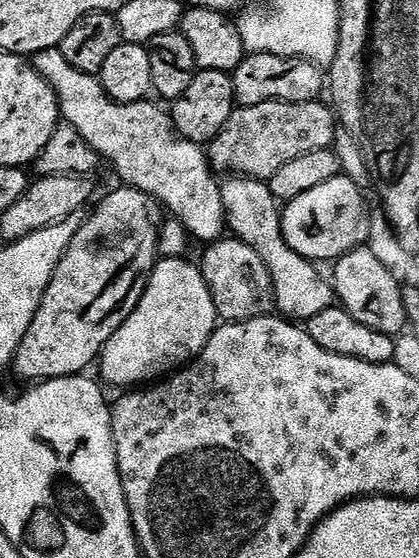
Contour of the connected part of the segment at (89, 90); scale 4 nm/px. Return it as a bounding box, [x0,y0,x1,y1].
[31,49,227,244]

